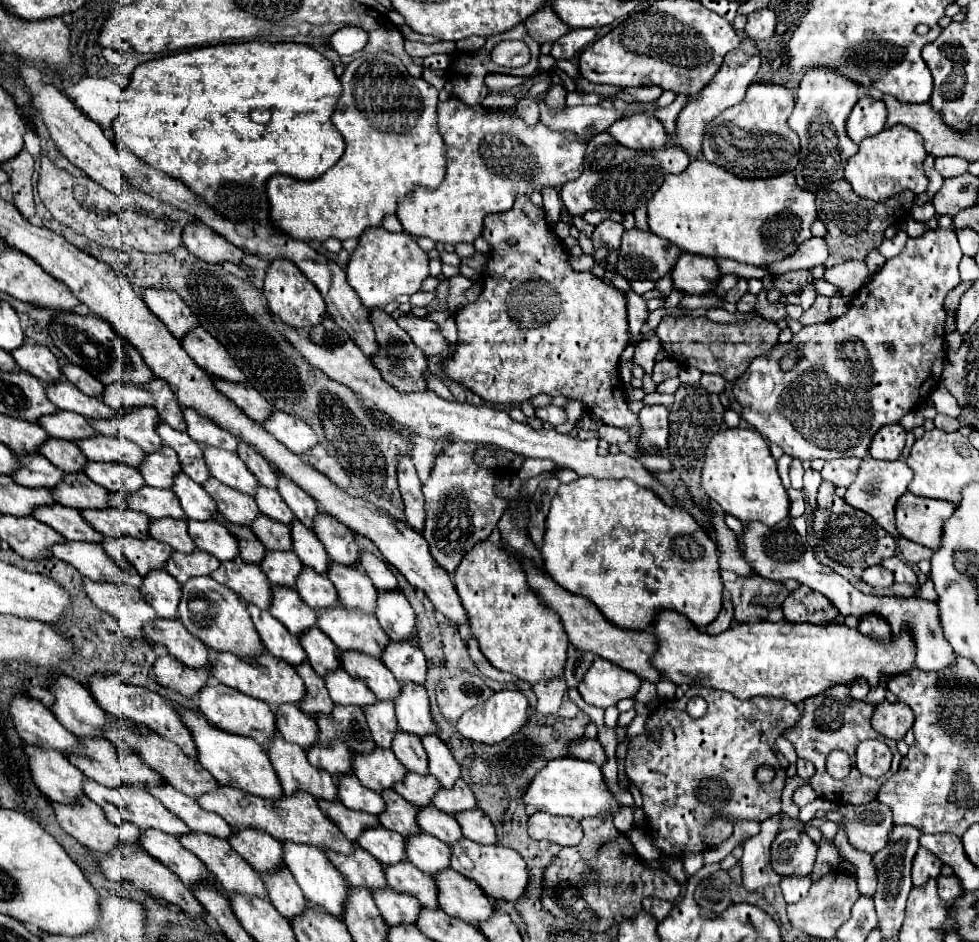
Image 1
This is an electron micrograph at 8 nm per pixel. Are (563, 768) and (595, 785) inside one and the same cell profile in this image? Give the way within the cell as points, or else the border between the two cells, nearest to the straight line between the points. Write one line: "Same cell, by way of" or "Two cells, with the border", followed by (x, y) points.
Same cell, by way of (583, 770)

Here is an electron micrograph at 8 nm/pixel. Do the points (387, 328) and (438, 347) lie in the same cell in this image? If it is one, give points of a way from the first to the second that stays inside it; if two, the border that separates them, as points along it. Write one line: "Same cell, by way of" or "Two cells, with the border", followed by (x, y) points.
Two cells, with the border (395, 316), (397, 324), (409, 334), (415, 346), (422, 350), (423, 354), (427, 357)

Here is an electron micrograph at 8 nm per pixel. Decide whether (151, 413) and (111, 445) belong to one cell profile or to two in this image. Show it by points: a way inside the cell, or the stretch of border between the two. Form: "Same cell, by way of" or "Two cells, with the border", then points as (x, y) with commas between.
Two cells, with the border (98, 433), (105, 436), (122, 436), (122, 439), (131, 440), (131, 442), (137, 444), (137, 446), (139, 446), (139, 448), (142, 448), (146, 453)

